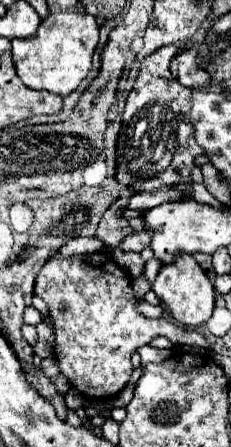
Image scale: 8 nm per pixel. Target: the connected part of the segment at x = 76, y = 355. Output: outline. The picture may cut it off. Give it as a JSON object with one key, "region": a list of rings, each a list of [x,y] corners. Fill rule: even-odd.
{"region":[[[94,252],[94,254],[74,254],[74,256],[62,256],[54,254],[50,256],[38,276],[36,276],[36,286],[34,294],[40,296],[52,314],[54,320],[54,334],[56,334],[56,346],[54,354],[56,360],[60,362],[62,374],[70,380],[70,384],[88,400],[110,400],[114,398],[124,386],[128,384],[132,376],[132,366],[130,366],[130,356],[144,344],[148,344],[154,336],[166,336],[172,344],[182,344],[182,346],[198,346],[198,348],[208,348],[210,344],[202,334],[190,328],[176,326],[168,322],[166,318],[146,318],[138,310],[138,300],[132,290],[132,280],[130,276],[104,252]]]}

